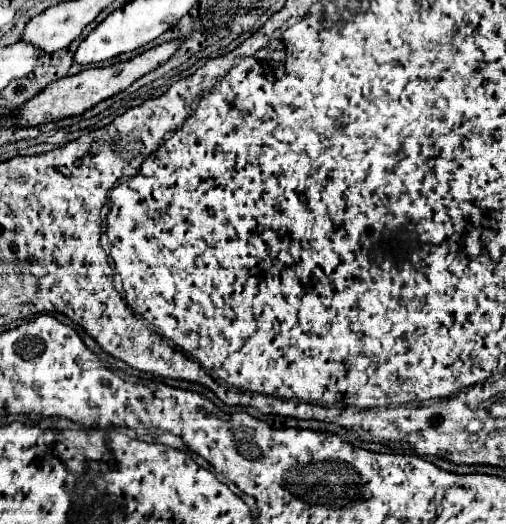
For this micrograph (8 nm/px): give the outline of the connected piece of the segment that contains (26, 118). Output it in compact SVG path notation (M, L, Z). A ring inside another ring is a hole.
M166 41L162 45L156 45L148 51L132 57L130 61L114 63L114 65L108 65L108 67L84 69L84 71L80 71L72 77L64 77L60 81L54 81L42 93L38 93L34 99L30 99L26 105L16 109L18 123L20 125L40 125L40 123L46 123L46 121L56 121L56 119L62 119L62 117L80 115L86 109L94 107L96 103L124 91L128 85L132 85L142 75L146 75L146 73L158 69L160 65L164 65L176 53L176 49L180 49L180 41Z

